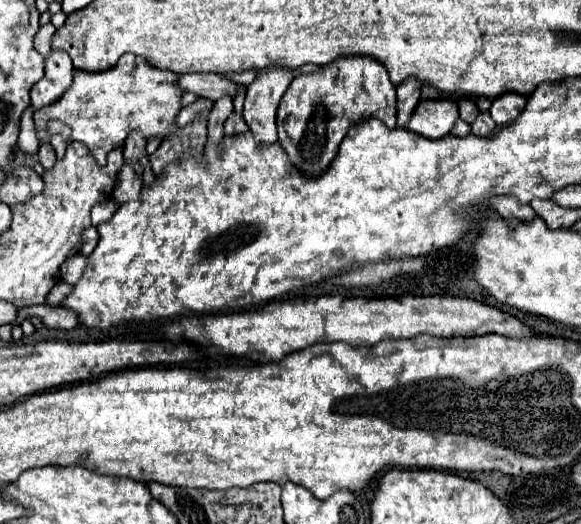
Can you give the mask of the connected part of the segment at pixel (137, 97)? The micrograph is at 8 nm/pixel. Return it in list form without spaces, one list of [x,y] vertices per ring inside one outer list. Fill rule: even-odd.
[[[123,55],[119,63],[101,73],[75,71],[73,85],[63,93],[59,101],[49,107],[39,109],[33,119],[37,127],[47,127],[51,119],[59,119],[71,127],[73,139],[85,143],[89,153],[97,159],[99,165],[107,163],[107,147],[109,151],[123,147],[127,135],[139,130],[148,140],[171,137],[175,117],[181,111],[181,95],[179,75],[169,69],[159,69],[151,65],[147,59],[137,55]],[[143,109],[149,109],[143,111]]]

